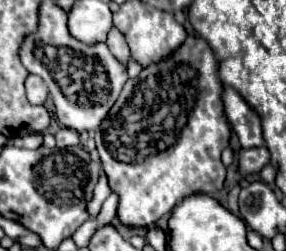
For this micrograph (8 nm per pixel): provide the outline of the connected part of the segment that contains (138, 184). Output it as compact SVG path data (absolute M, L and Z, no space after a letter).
M187 37L187 41L167 59L163 59L161 63L157 65L149 65L147 69L143 69L135 79L129 79L117 99L117 103L111 107L111 113L107 115L107 119L103 121L103 125L97 129L95 133L95 143L97 143L97 151L101 155L101 163L103 163L103 169L111 181L111 189L119 195L119 209L117 209L117 215L119 219L125 223L125 225L137 225L137 227L149 227L153 225L159 217L163 217L165 213L173 211L173 207L185 199L187 195L193 195L193 193L199 193L199 191L205 191L205 193L211 193L211 191L217 191L223 187L223 179L225 179L225 167L221 163L221 151L229 145L229 135L231 135L231 127L225 119L225 113L223 113L223 105L221 105L221 91L223 91L223 85L221 81L217 79L217 61L209 49L209 45L203 41L203 39L195 39L195 37Z

